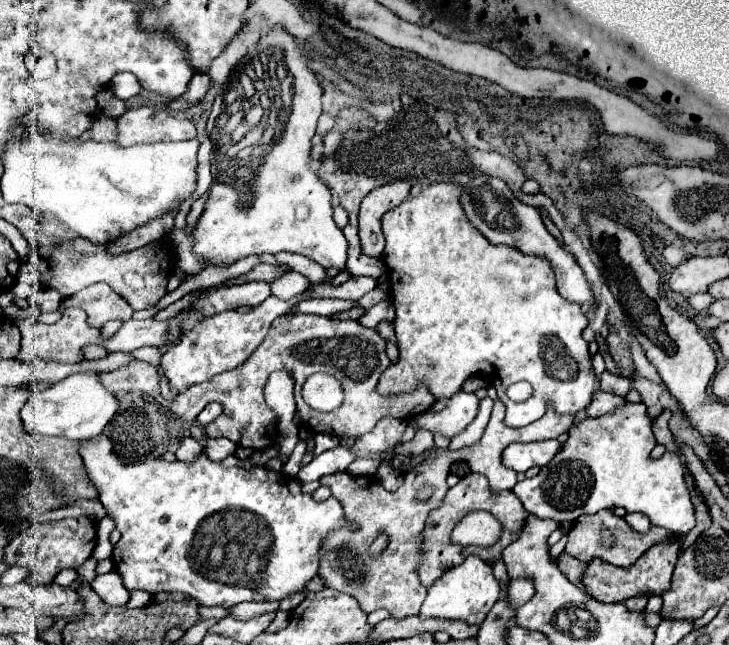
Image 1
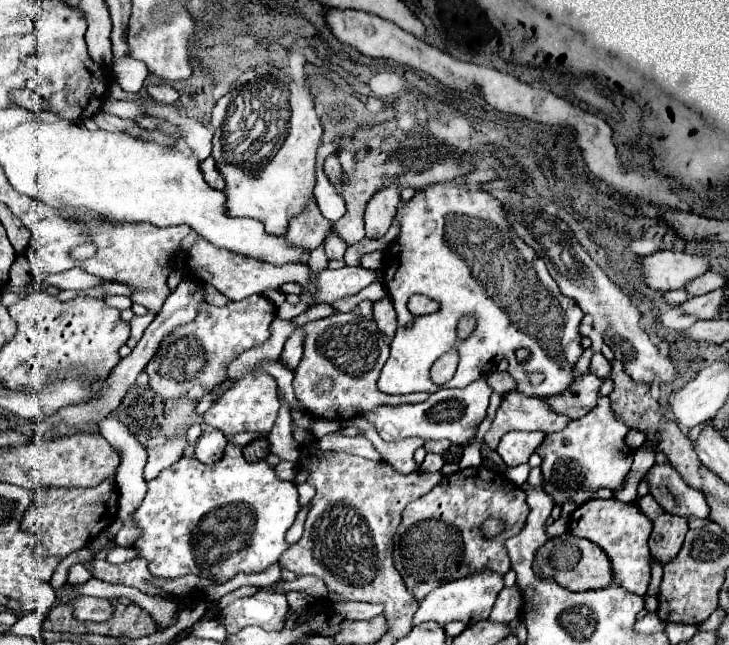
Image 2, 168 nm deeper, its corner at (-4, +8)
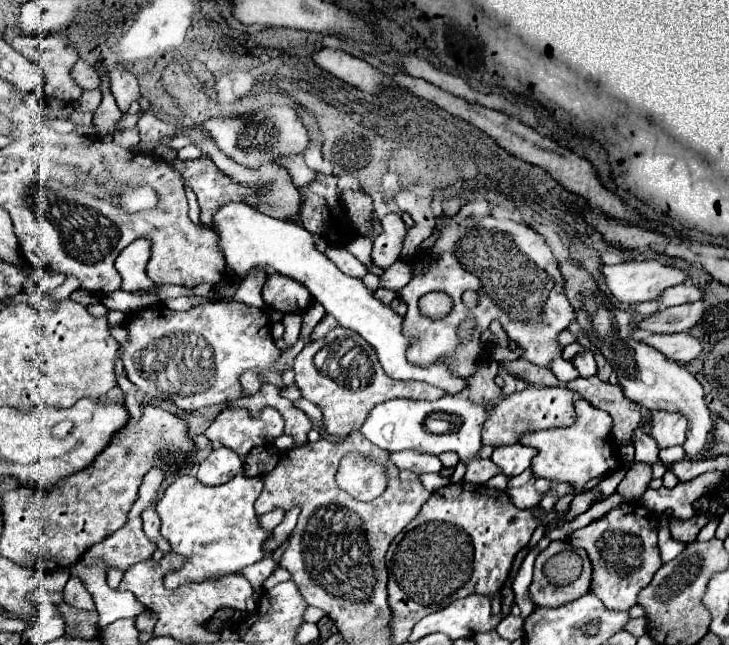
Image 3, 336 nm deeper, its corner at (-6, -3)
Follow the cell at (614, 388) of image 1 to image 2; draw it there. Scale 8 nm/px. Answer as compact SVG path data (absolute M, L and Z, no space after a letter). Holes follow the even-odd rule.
M598 352L594 354L592 358L592 364L590 364L590 372L598 378L612 378L612 364Z

